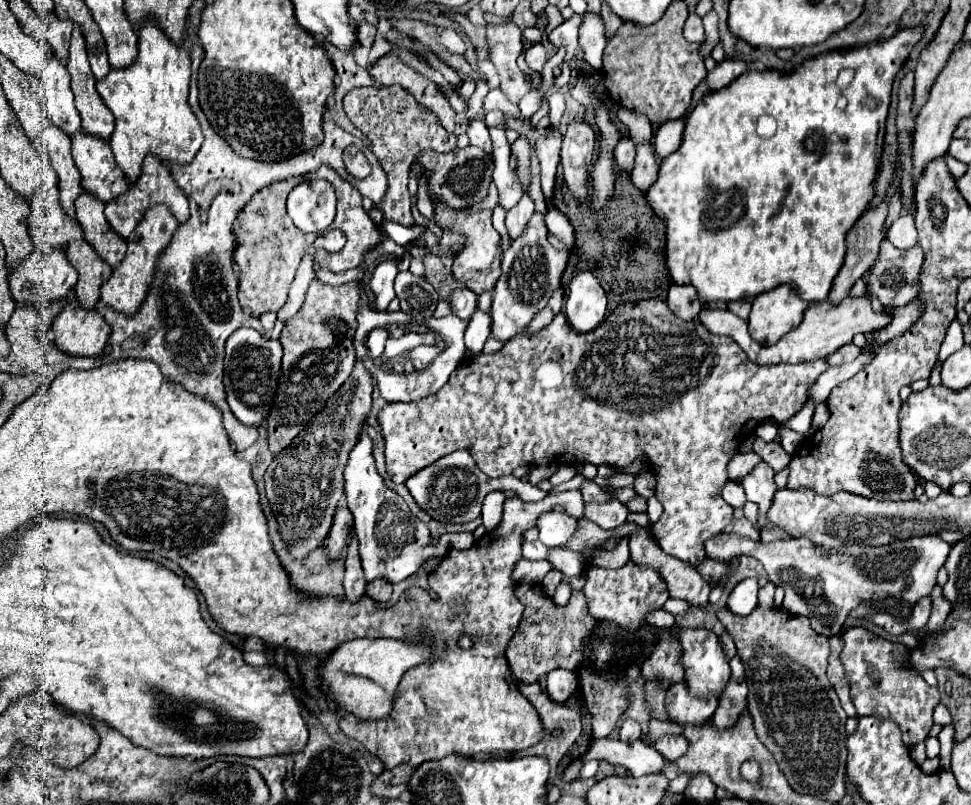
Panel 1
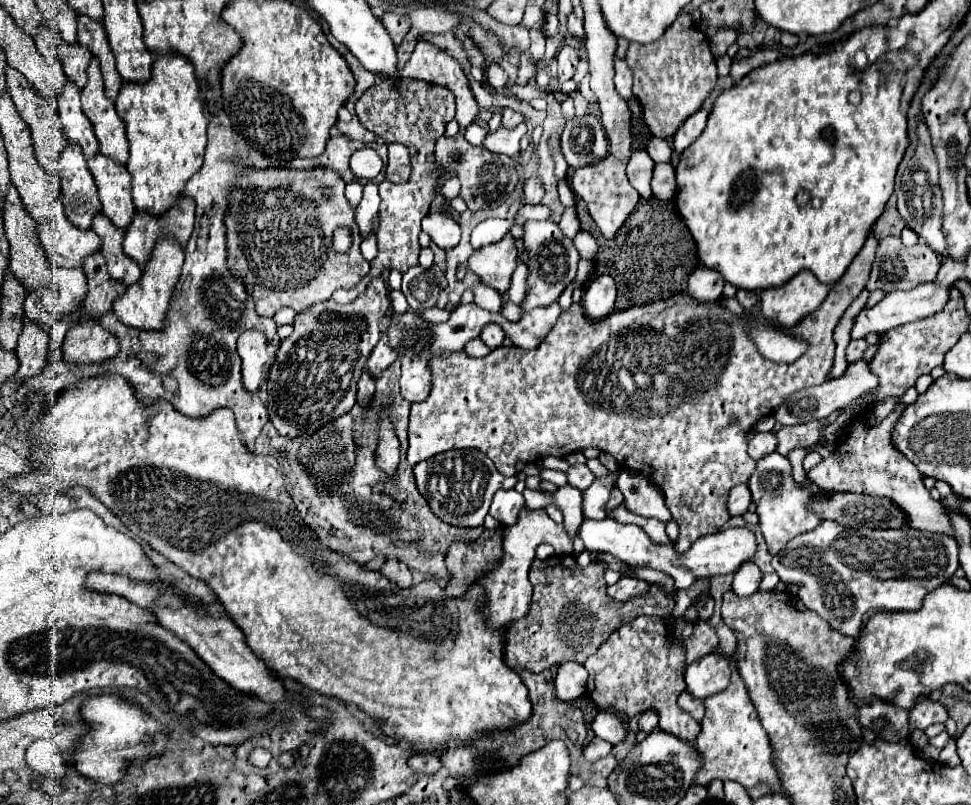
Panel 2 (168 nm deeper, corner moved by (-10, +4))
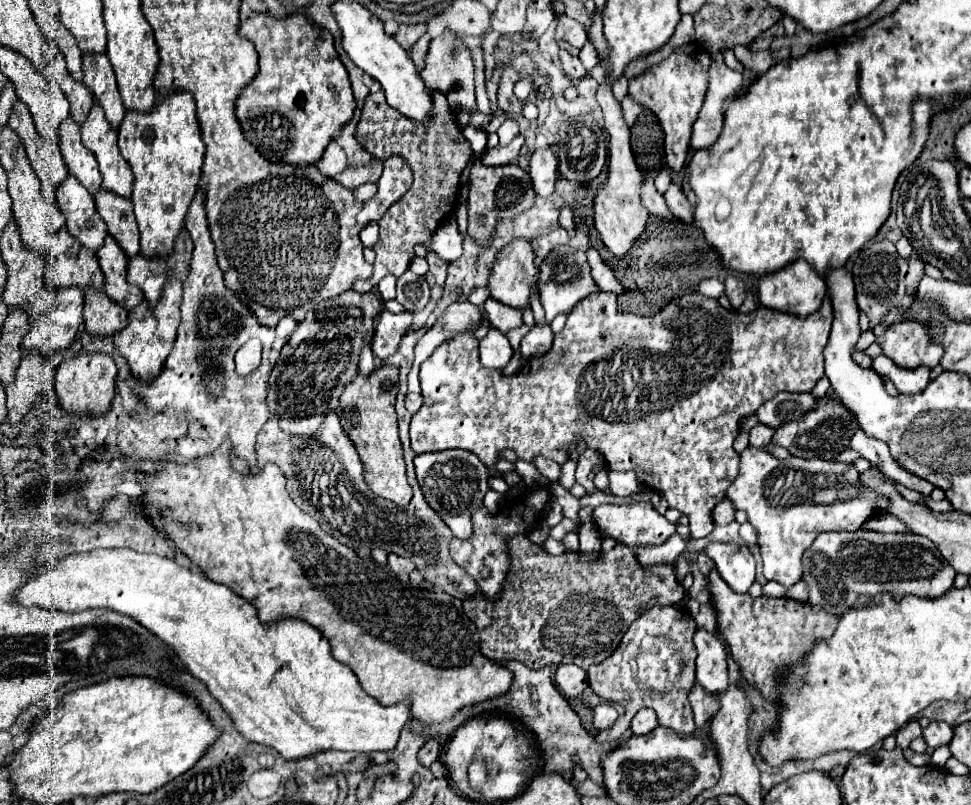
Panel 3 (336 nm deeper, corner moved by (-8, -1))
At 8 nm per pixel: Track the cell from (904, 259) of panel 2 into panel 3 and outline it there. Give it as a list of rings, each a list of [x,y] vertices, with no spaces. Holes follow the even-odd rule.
[[[880,240],[860,250],[854,260],[852,274],[856,284],[858,308],[868,316],[868,328],[872,330],[890,312],[890,308],[910,308],[918,290],[918,282],[924,276],[924,262],[916,254],[906,260],[898,256],[896,246],[890,240]]]

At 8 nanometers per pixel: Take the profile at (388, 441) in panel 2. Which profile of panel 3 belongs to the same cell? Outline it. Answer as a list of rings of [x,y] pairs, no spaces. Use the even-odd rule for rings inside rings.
[[[382,364],[372,372],[372,376],[360,376],[360,372],[356,372],[352,382],[344,386],[340,402],[336,406],[336,414],[340,416],[340,424],[364,464],[364,480],[372,488],[372,492],[398,506],[408,506],[412,488],[406,482],[406,464],[402,458],[402,444],[398,438],[394,412],[394,400],[400,386],[398,374],[400,370],[392,364]]]

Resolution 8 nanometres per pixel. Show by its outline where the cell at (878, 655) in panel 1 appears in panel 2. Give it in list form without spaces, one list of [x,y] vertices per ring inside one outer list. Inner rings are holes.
[[[920,695],[914,707],[908,711],[910,733],[916,729],[924,731],[932,723],[944,723],[948,719],[948,711],[940,705],[940,701],[932,701],[928,695]]]

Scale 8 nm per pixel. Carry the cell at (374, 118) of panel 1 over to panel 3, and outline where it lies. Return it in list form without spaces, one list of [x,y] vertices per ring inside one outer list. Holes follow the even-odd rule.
[[[382,90],[366,96],[362,118],[356,126],[356,140],[366,152],[372,154],[372,158],[380,160],[386,160],[390,156],[404,158],[412,168],[414,182],[412,188],[396,204],[392,204],[384,218],[378,222],[380,236],[378,242],[374,244],[376,252],[374,270],[368,280],[358,280],[354,284],[354,290],[358,292],[370,292],[386,274],[392,274],[396,278],[402,276],[414,258],[414,246],[422,244],[430,250],[432,230],[436,230],[458,208],[460,174],[472,156],[472,148],[464,138],[462,128],[458,126],[446,102],[446,96],[442,92],[434,92],[432,98],[434,116],[426,126],[418,128],[412,120],[404,118],[398,110],[388,106]]]

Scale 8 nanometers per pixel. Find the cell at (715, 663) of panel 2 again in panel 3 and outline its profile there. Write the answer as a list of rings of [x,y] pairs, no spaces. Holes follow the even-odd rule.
[[[704,628],[696,630],[694,644],[698,650],[696,682],[708,692],[718,692],[728,684],[728,650],[716,634],[706,632]]]

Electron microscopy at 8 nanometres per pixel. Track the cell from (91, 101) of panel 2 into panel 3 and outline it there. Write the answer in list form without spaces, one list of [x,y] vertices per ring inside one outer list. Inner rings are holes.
[[[98,104],[90,110],[90,116],[80,130],[82,130],[82,144],[88,150],[92,150],[98,160],[100,174],[102,174],[102,188],[122,198],[130,198],[132,182],[134,182],[132,170],[122,160],[116,144],[118,134],[112,130]]]

